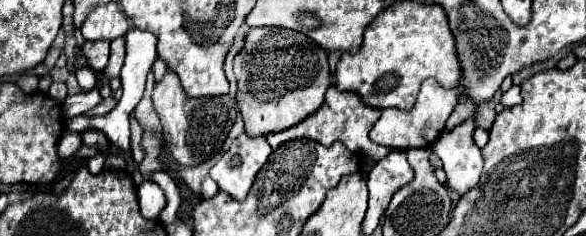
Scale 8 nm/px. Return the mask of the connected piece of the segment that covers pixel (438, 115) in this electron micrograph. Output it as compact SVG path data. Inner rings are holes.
M427 78L421 84L417 102L413 104L411 110L401 110L401 108L383 108L381 110L381 118L377 120L377 124L371 128L371 140L389 148L397 148L397 150L409 150L409 148L425 148L429 146L429 138L435 140L439 138L439 134L443 134L445 130L445 122L451 116L453 108L457 106L457 98L459 98L459 90L445 90L437 80Z

